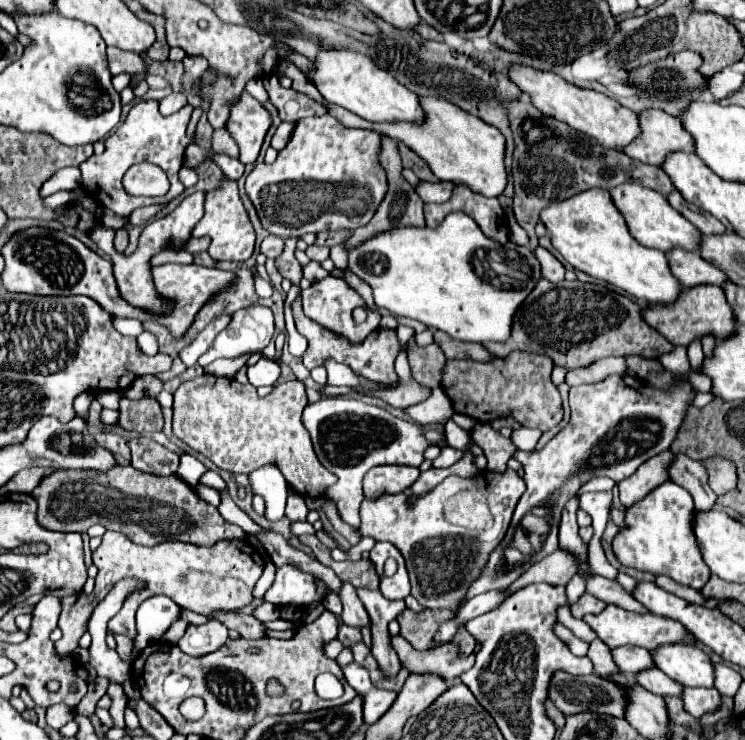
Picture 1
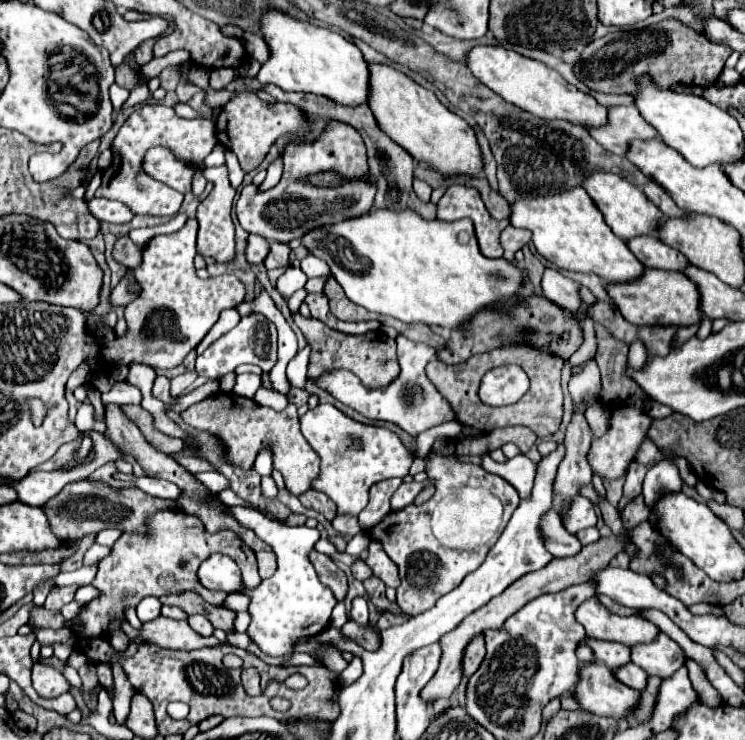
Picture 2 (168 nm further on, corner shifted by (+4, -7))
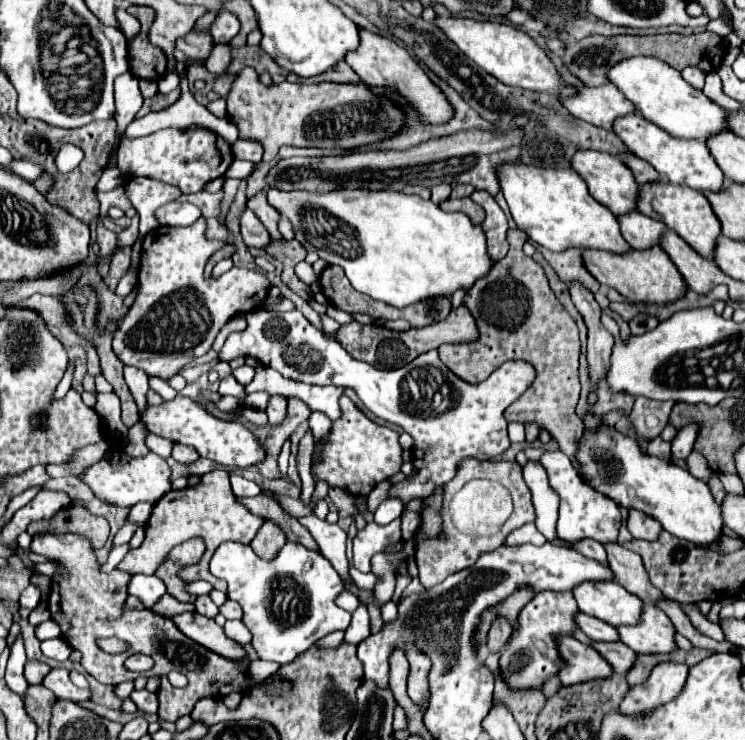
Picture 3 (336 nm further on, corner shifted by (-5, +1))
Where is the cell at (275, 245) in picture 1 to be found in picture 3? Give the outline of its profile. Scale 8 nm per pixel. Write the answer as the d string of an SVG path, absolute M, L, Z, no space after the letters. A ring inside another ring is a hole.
M246 209L244 215L240 217L240 235L242 235L244 243L254 249L264 247L270 239L266 227L260 223L260 219L250 209Z

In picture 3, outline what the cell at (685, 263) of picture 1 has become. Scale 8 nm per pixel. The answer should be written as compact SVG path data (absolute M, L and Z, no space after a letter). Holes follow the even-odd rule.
M630 211L616 217L620 231L632 249L646 249L658 245L660 235L666 231L666 225L660 221L642 215L640 211Z

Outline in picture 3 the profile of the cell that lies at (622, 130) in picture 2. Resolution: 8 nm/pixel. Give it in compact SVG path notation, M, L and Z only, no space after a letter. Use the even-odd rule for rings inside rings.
M612 83L600 87L576 87L574 95L558 97L558 101L574 117L608 131L610 123L614 123L618 115L628 115L634 111L634 105Z

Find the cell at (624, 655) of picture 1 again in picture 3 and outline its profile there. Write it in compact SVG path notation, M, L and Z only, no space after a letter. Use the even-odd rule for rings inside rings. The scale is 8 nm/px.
M578 611L574 615L574 623L580 631L584 631L592 641L618 641L618 631L616 627L596 619L596 617L590 617L582 611Z

